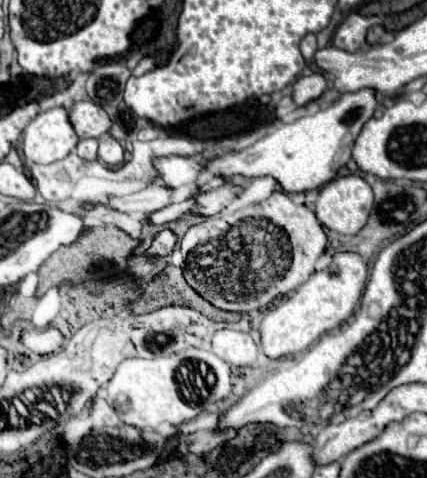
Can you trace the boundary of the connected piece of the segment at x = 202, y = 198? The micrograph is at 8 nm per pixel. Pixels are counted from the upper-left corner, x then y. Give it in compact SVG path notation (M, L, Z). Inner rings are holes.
M231 183L211 189L207 193L199 193L199 195L195 195L195 209L191 213L211 217L211 215L219 213L221 209L225 209L241 193L243 193L243 187L231 185Z

